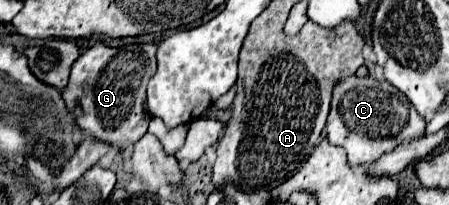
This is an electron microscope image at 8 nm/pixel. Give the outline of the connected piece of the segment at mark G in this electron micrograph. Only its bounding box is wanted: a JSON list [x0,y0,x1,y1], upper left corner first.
[62,43,158,157]

